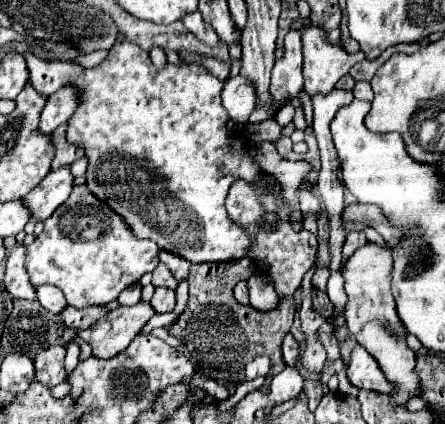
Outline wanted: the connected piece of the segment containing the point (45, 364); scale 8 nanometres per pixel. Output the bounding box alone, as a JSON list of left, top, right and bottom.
[34,345,66,387]

